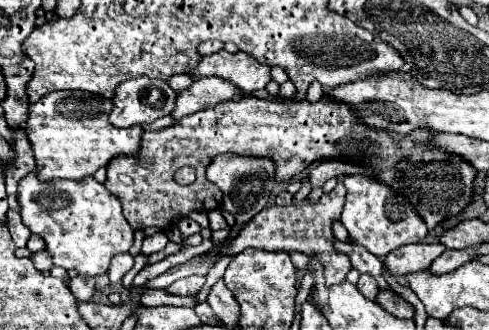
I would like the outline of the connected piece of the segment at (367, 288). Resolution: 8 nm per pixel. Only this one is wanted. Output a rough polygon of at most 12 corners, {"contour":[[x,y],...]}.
{"contour":[[361,274],[357,288],[369,300],[375,300],[379,286],[371,274]]}

